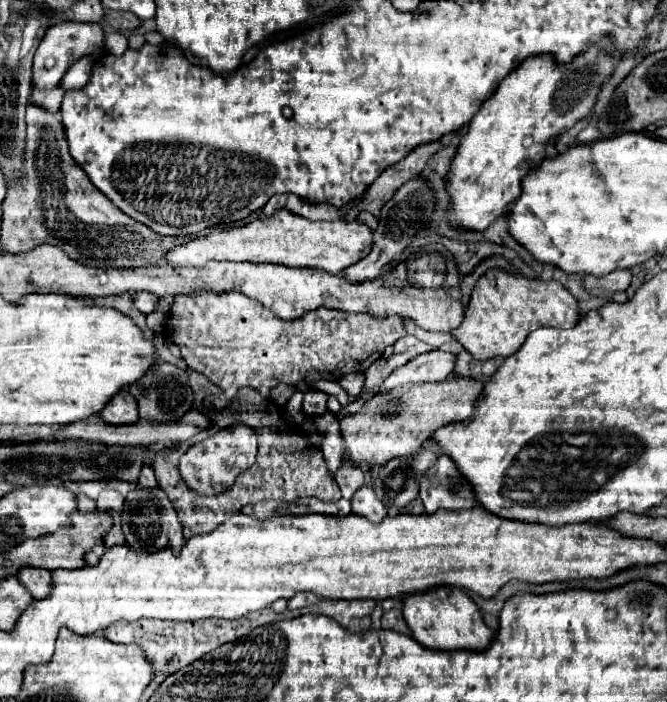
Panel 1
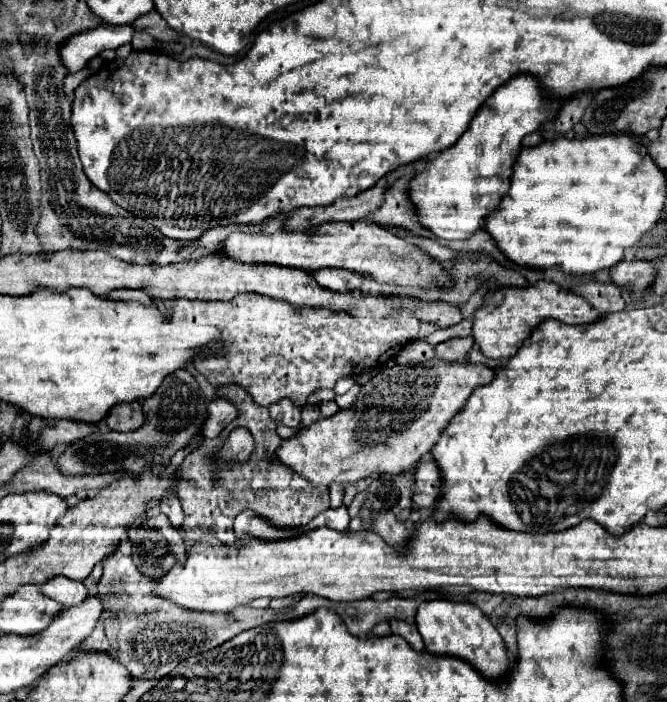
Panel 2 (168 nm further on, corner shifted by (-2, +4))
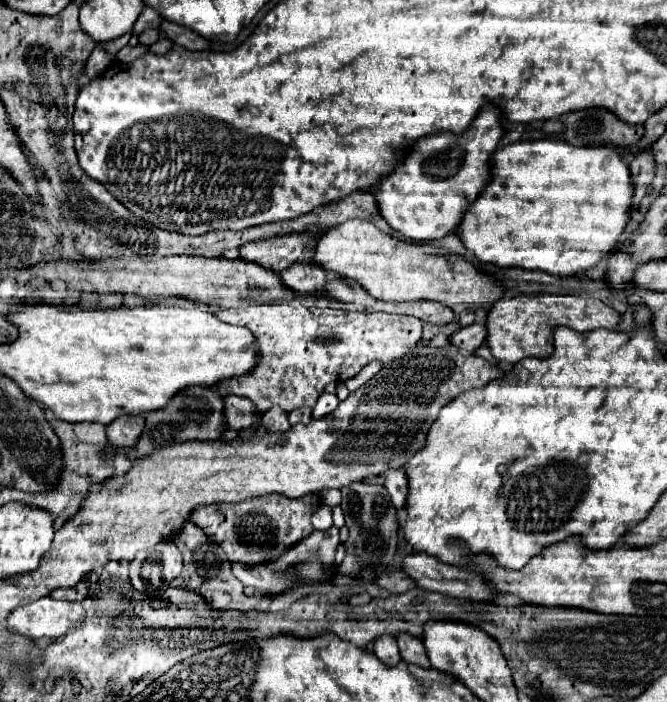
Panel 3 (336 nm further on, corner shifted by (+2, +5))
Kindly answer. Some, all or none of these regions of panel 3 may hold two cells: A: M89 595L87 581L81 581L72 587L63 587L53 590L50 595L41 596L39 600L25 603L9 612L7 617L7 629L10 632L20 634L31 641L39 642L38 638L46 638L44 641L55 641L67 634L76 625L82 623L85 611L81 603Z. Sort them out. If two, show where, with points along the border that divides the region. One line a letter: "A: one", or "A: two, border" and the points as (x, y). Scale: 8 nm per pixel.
A: two, border (48, 595), (56, 599), (78, 601), (80, 603)

